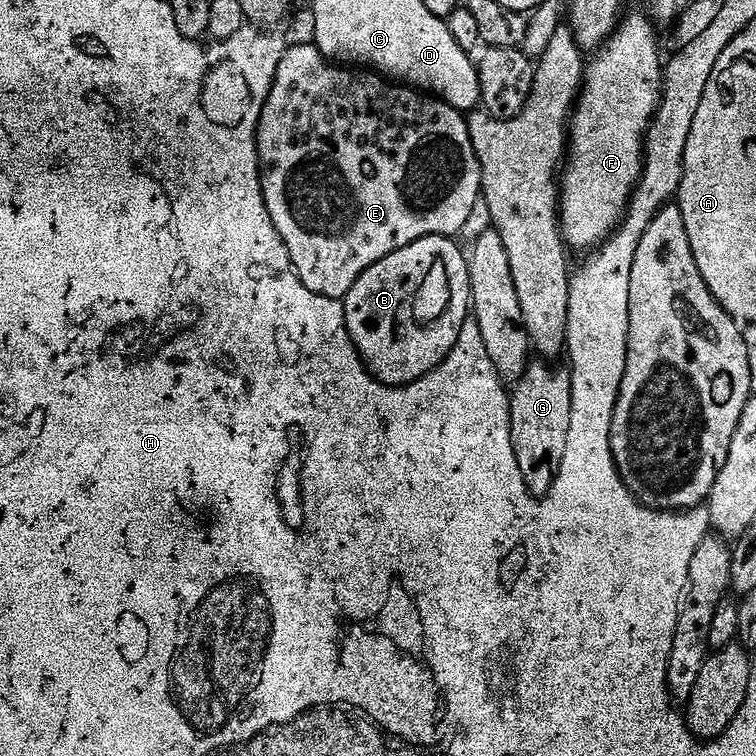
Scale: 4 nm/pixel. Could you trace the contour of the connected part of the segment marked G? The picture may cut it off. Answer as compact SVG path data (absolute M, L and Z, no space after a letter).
M529 363L523 375L515 381L516 393L510 396L510 420L512 425L512 449L518 462L518 470L529 492L543 498L552 490L552 483L566 450L566 434L570 426L572 405L572 373L567 367L551 368L551 363Z

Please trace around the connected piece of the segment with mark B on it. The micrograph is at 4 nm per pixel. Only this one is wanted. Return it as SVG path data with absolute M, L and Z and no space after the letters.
M427 236L410 242L394 254L370 266L344 297L344 326L364 367L382 384L403 386L436 371L457 347L461 331L470 316L470 278L466 252L446 236Z

